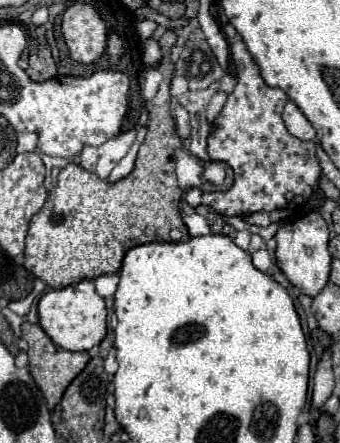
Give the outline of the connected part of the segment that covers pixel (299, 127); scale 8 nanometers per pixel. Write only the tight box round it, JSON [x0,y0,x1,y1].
[283,101,315,141]

